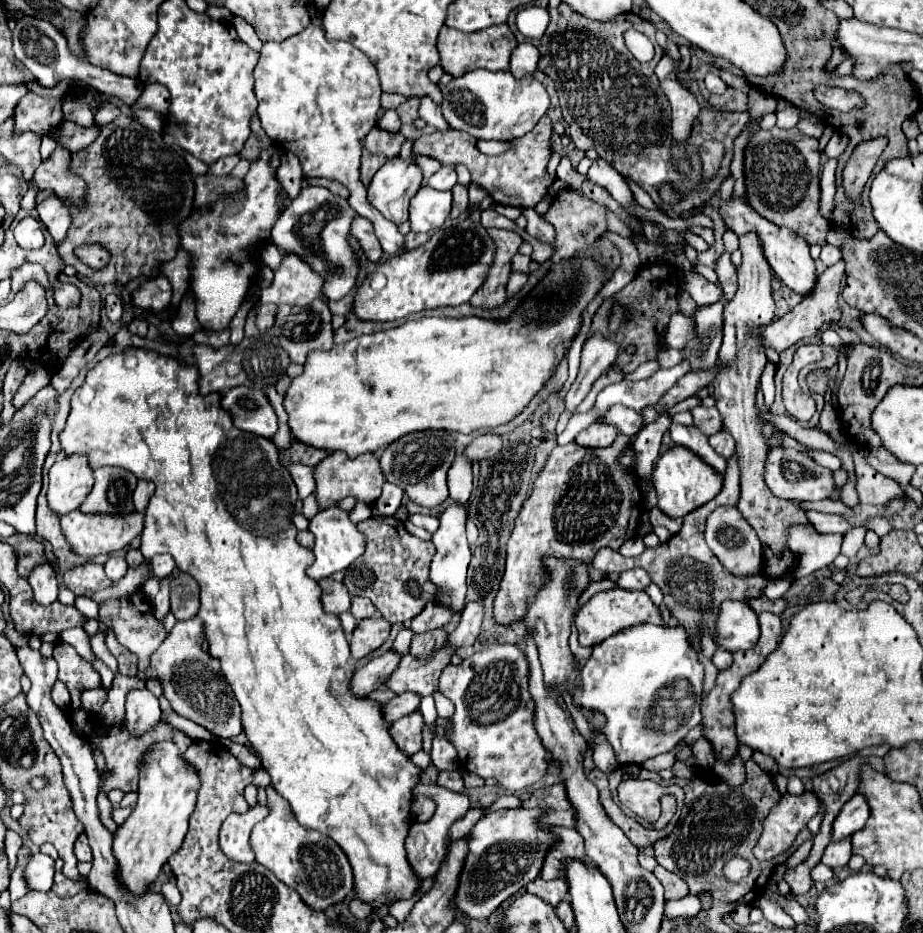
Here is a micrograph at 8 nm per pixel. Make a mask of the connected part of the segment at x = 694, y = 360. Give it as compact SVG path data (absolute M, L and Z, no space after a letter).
M724 301L698 307L692 315L694 337L684 345L684 359L690 363L690 371L710 371L718 361L724 327Z

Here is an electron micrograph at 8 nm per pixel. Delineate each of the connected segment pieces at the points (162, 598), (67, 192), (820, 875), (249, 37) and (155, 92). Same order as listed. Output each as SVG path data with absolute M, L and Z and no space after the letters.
M160 579L160 593L154 597L154 617L162 621L170 613L170 603L168 603L168 579Z
M56 147L50 159L36 169L34 179L38 181L40 191L54 191L56 197L70 201L74 207L84 207L88 189L86 181L70 171L70 153L66 153L62 147Z
M818 863L814 869L812 869L812 879L818 883L818 881L830 881L834 877L832 869L826 867L824 863Z
M234 16L232 18L231 24L239 36L239 38L245 42L251 49L255 51L260 51L263 42L259 39L254 31L254 28L246 23L242 18Z
M150 85L150 87L144 87L142 95L132 105L132 109L152 109L156 113L166 115L166 105L168 105L168 91L160 85L156 85L156 87Z

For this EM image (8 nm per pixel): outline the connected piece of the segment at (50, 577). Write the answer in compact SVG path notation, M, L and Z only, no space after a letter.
M38 565L32 575L30 575L30 585L34 589L34 599L40 605L50 605L58 599L58 583L56 583L56 573L54 569L46 565Z

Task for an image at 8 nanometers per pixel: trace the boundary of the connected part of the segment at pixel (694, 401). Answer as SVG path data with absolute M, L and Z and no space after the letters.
M692 396L684 401L681 401L680 403L676 404L672 409L669 411L670 417L673 417L675 414L683 411L690 411L694 407L701 404L701 400Z

